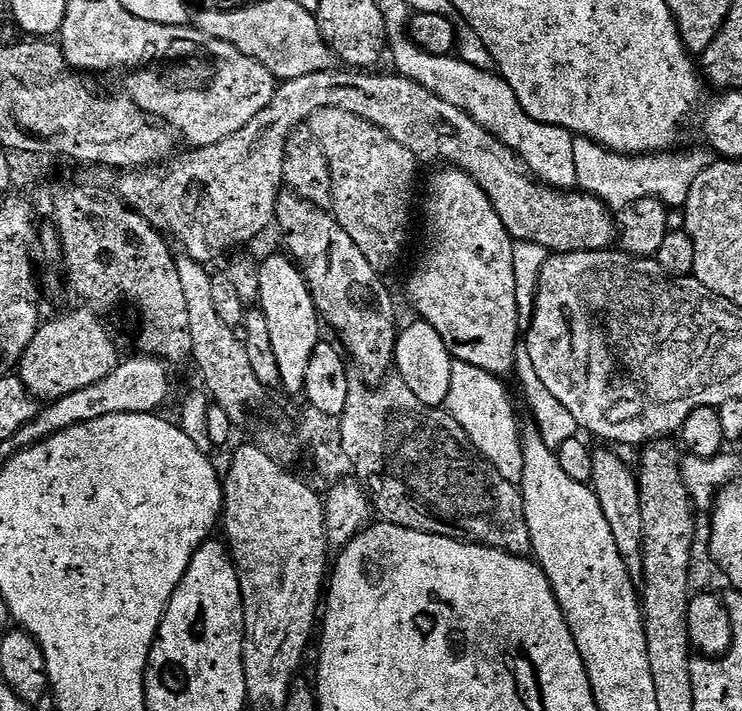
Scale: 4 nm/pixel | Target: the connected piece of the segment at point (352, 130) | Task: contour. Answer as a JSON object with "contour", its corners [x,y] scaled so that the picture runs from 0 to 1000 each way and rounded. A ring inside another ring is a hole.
{"contour":[[[429,155],[412,176],[423,188],[445,233],[447,291],[453,311],[477,335],[477,346],[493,357],[493,368],[513,385],[539,366],[550,343],[550,314],[555,309],[555,280],[561,276],[563,226],[547,205],[536,205],[520,183],[472,160],[468,155]]]}

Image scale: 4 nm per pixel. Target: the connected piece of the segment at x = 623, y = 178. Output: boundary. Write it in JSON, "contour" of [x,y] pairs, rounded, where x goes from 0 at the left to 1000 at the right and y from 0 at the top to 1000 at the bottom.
{"contour":[[[788,191],[774,195],[774,239],[780,269],[792,270],[810,281],[826,300],[865,284],[865,278],[891,281],[903,295],[920,294],[930,273],[930,262],[941,245],[962,229],[962,219],[953,207],[942,205],[934,214],[885,214],[865,219],[841,219],[803,203]]]}

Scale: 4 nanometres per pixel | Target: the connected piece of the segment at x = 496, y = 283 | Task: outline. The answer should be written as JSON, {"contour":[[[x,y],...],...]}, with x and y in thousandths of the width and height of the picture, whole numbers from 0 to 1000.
{"contour":[[[608,233],[600,235],[593,241],[598,242],[590,243],[577,259],[578,287],[571,293],[571,367],[557,380],[555,390],[550,394],[550,422],[561,432],[561,439],[566,443],[562,446],[570,454],[585,459],[585,464],[590,464],[596,481],[601,481],[604,496],[609,499],[611,508],[632,512],[633,515],[644,515],[644,520],[655,520],[663,529],[679,532],[683,530],[683,523],[689,525],[695,516],[698,505],[695,477],[699,473],[702,477],[704,473],[701,422],[695,418],[695,383],[698,383],[698,373],[693,368],[693,339],[690,331],[682,323],[682,318],[677,318],[677,307],[671,307],[671,295],[666,295],[655,267],[650,267],[650,262],[644,262],[644,256],[639,256],[639,250],[633,250],[633,245],[628,245],[620,236]]]}

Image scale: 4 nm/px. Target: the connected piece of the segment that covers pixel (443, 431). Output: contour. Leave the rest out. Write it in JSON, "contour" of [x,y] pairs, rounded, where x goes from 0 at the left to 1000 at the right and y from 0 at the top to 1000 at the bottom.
{"contour":[[[524,527],[516,540],[507,544],[497,543],[489,537],[470,539],[466,577],[457,585],[457,591],[460,594],[462,632],[474,646],[478,674],[491,682],[500,702],[505,724],[513,733],[535,737],[553,745],[573,748],[574,751],[600,754],[608,759],[623,759],[628,765],[648,765],[656,771],[670,771],[694,782],[712,782],[716,778],[714,740],[709,740],[706,702],[701,698],[699,685],[689,681],[682,672],[677,672],[677,667],[671,667],[671,661],[666,661],[663,651],[659,647],[654,647],[643,636],[640,627],[633,622],[628,605],[623,605],[623,599],[617,599],[615,589],[602,577],[598,574],[581,574],[569,565],[563,565],[563,558],[558,554],[558,549],[553,549],[553,543],[547,543],[547,537],[539,527]]]}

